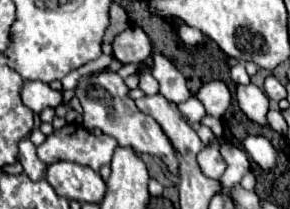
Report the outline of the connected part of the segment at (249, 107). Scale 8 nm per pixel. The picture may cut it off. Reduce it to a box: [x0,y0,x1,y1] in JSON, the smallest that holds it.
[237,83,269,125]

